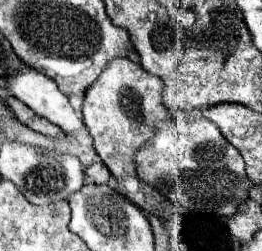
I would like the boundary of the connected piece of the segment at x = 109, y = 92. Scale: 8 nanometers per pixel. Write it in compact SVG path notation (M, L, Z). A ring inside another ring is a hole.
M112 59L108 67L102 71L102 75L88 87L84 97L84 123L94 139L94 149L104 161L104 165L110 169L110 173L116 177L120 193L128 197L134 205L138 205L142 211L150 215L172 215L172 205L160 195L156 187L142 181L136 173L136 161L134 155L138 149L148 143L156 133L158 121L170 121L172 113L166 109L162 101L164 85L158 77L146 73L138 63L132 63L130 59Z

